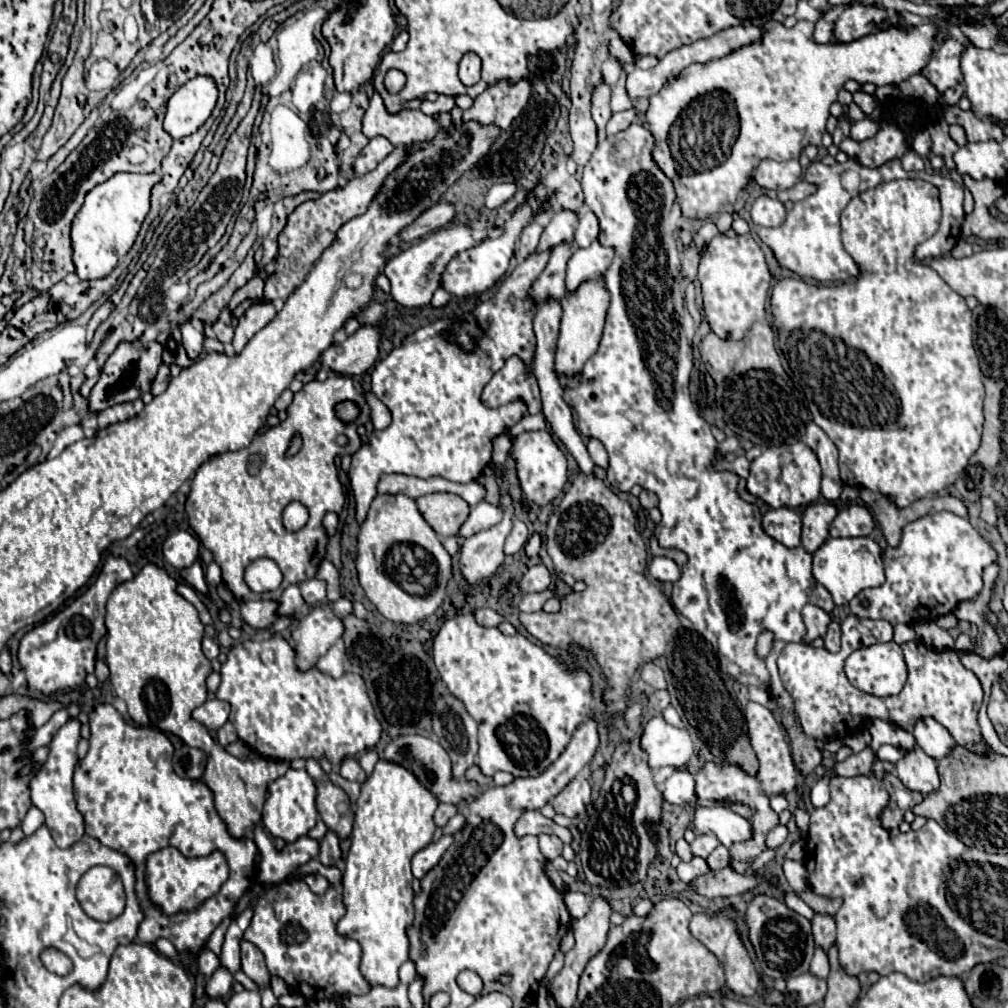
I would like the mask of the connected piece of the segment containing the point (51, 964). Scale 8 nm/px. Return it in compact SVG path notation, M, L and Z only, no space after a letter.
M45 949L43 951L43 963L49 971L53 971L57 975L67 975L73 969L73 963L69 961L69 957L57 949Z

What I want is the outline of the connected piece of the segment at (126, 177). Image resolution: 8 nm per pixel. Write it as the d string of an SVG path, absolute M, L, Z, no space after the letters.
M117 173L87 193L85 203L71 225L73 263L79 279L107 277L115 269L117 261L127 255L135 243L145 215L149 213L149 193L157 181L161 181L159 173Z

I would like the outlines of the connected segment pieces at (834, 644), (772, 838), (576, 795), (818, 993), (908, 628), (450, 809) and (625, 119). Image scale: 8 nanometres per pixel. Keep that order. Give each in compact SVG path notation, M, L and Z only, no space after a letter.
M831 623L829 625L829 631L825 635L825 649L829 651L837 651L839 649L839 637L841 637L841 629L839 629L839 623Z
M777 825L775 829L771 829L769 833L767 833L767 847L773 847L773 849L777 849L779 845L783 845L783 841L787 839L787 827L785 825Z
M575 777L551 803L557 813L577 817L591 801L591 785L583 777Z
M803 973L801 977L787 979L789 993L797 993L797 1005L807 1007L811 1003L821 1003L827 993L827 981L813 977L813 973Z
M897 624L894 627L893 640L897 644L903 644L909 641L917 641L917 637L911 624Z
M439 803L437 811L435 811L435 825L439 827L445 827L445 823L457 813L457 805L451 805L451 803Z
M627 109L627 111L621 111L621 113L613 113L613 117L609 119L609 125L607 125L607 133L613 135L613 133L625 129L631 121L635 121L635 115L637 115L635 109Z

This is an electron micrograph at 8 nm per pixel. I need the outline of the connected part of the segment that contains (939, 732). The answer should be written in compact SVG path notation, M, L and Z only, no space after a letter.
M925 717L921 721L915 721L913 737L915 737L917 745L927 755L931 755L933 759L941 759L941 757L951 753L953 739L951 739L949 731L941 723L933 721L933 717Z

